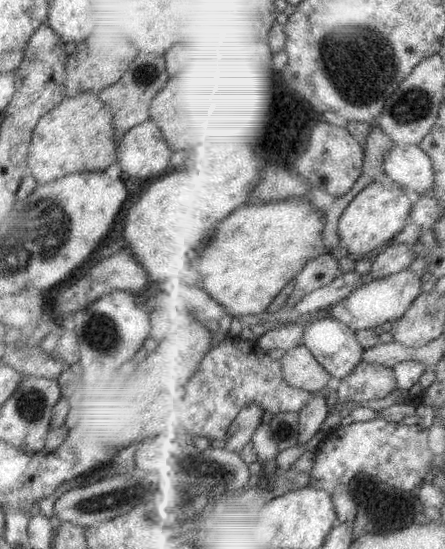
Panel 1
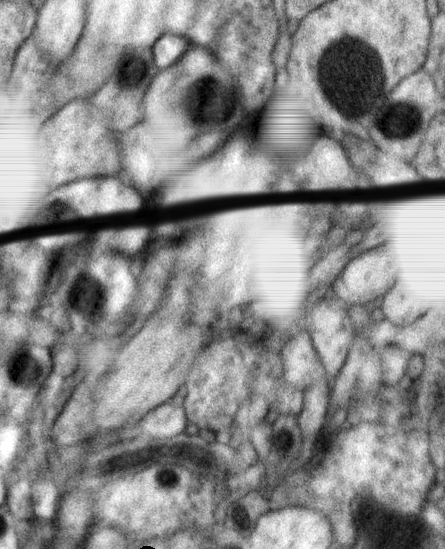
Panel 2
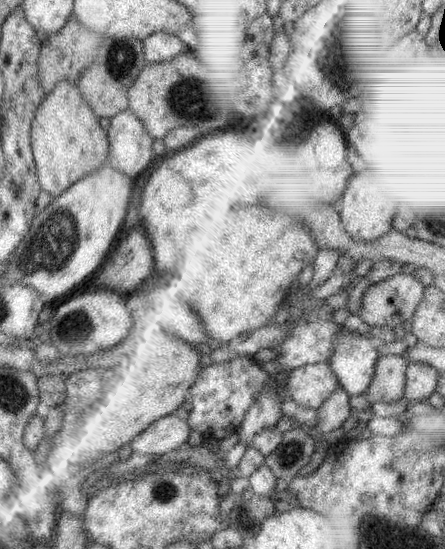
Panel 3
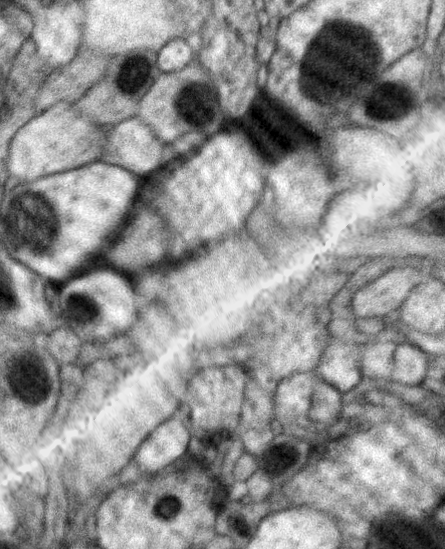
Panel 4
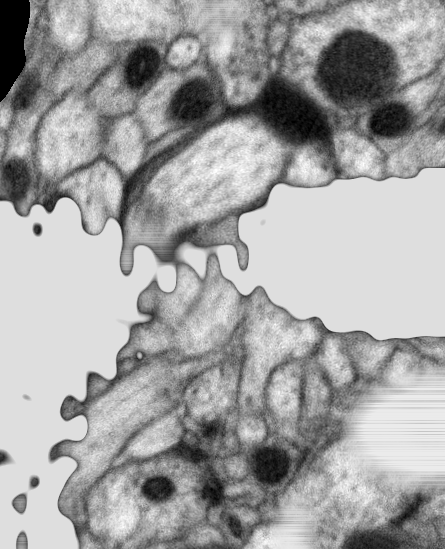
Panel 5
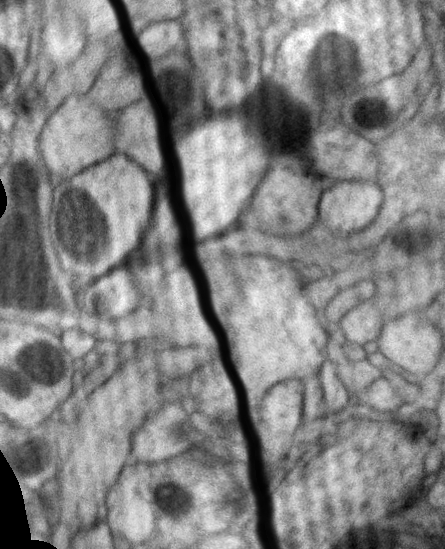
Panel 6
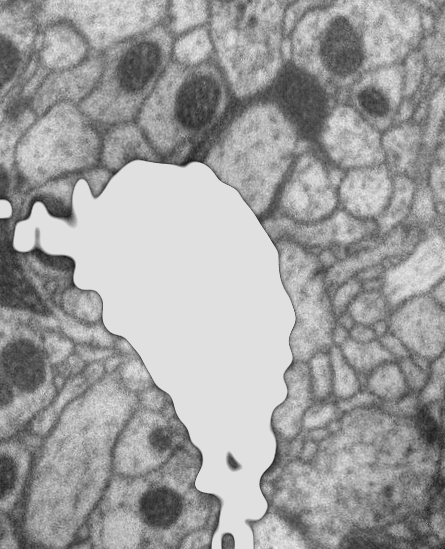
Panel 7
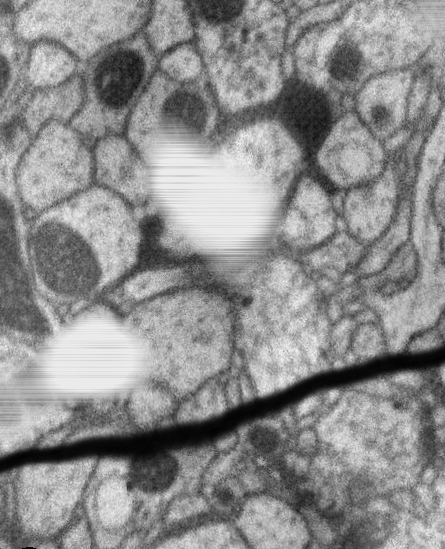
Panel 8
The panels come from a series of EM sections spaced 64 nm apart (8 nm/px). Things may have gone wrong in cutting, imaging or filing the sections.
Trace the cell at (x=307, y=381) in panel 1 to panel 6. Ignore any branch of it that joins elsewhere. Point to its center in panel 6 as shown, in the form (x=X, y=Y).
(x=280, y=411)

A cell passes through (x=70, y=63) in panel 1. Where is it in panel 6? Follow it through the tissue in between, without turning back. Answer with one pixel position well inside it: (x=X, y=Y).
(x=77, y=79)

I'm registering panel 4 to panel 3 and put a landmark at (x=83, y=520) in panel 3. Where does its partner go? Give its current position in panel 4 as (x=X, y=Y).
(x=94, y=527)

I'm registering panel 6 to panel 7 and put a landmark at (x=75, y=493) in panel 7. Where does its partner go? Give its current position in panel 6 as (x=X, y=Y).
(x=95, y=476)

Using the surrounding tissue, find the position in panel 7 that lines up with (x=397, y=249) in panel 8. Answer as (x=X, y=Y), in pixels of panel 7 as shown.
(x=395, y=224)

